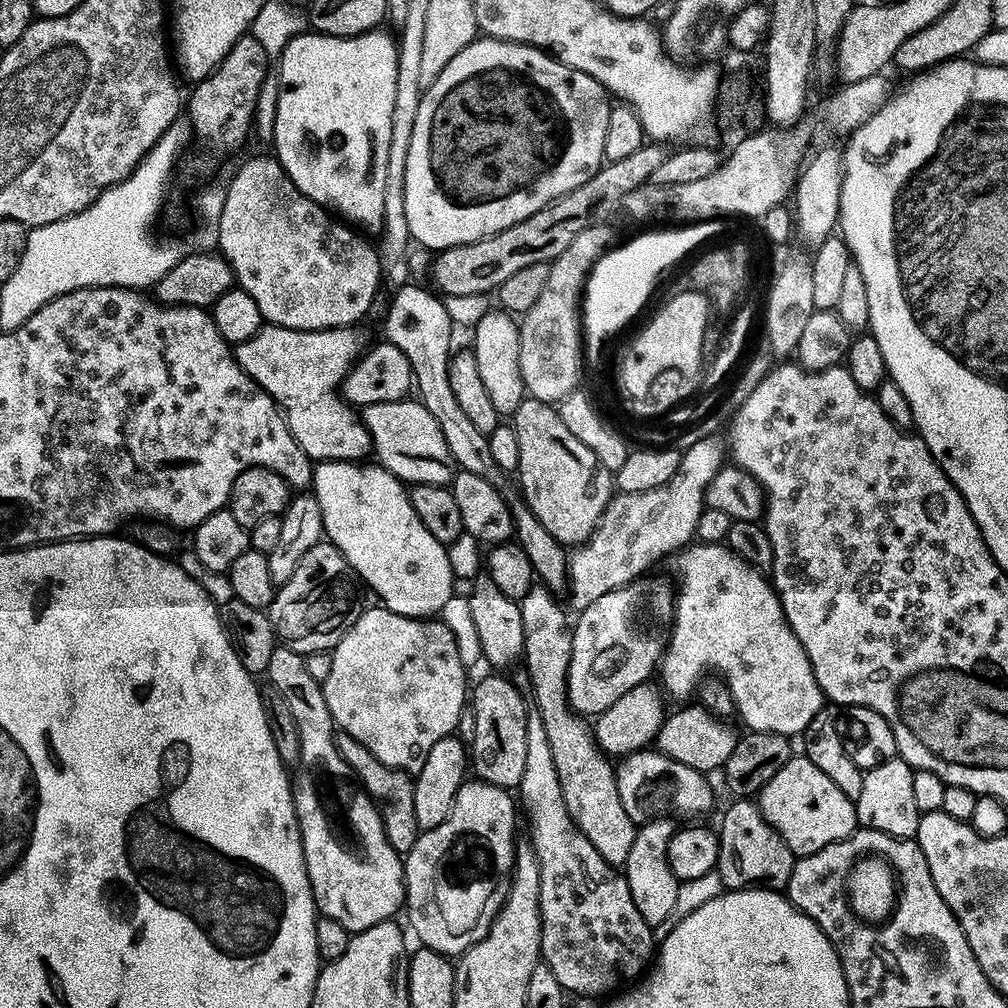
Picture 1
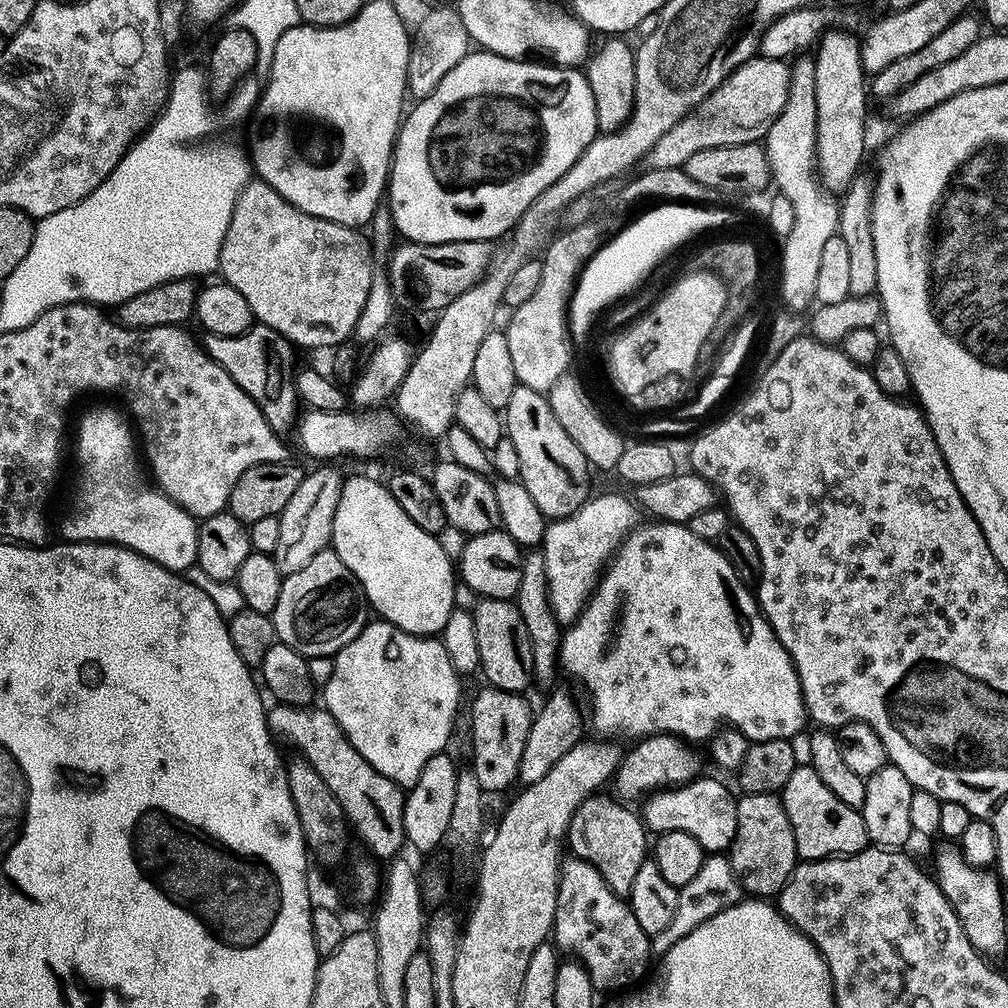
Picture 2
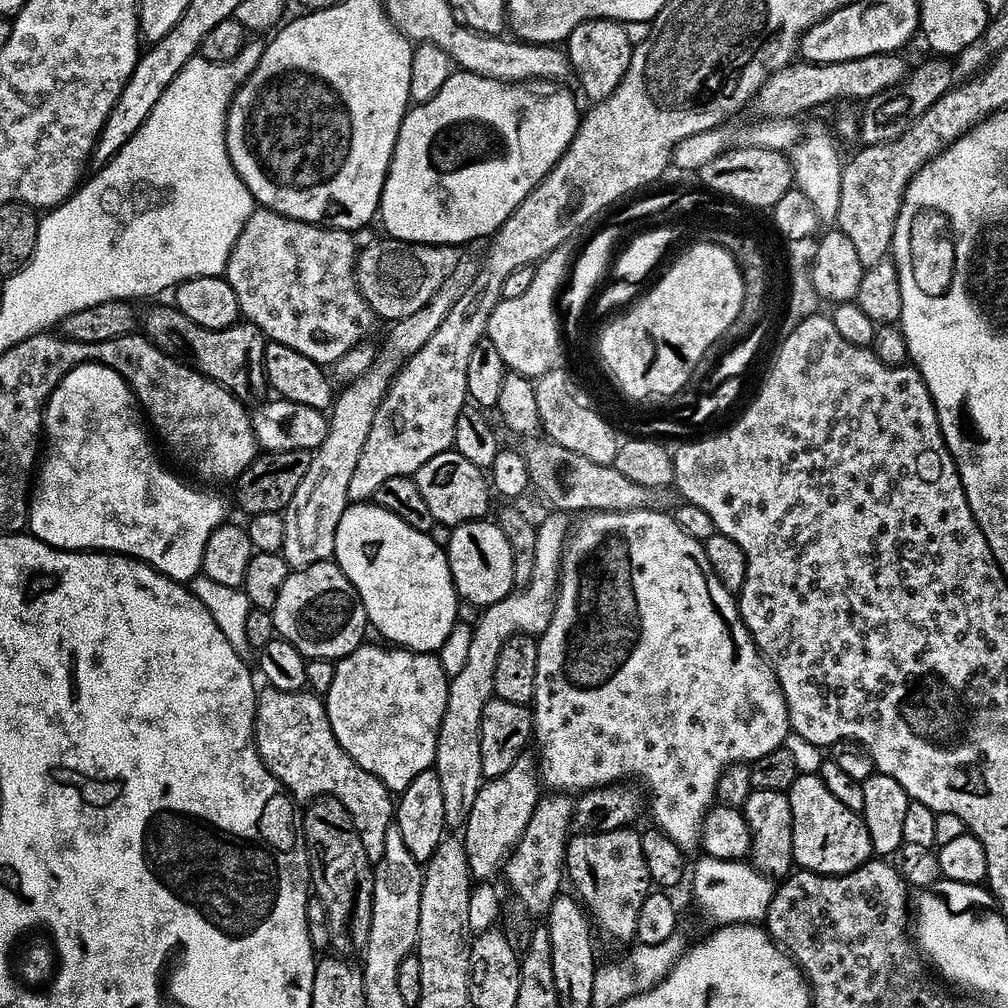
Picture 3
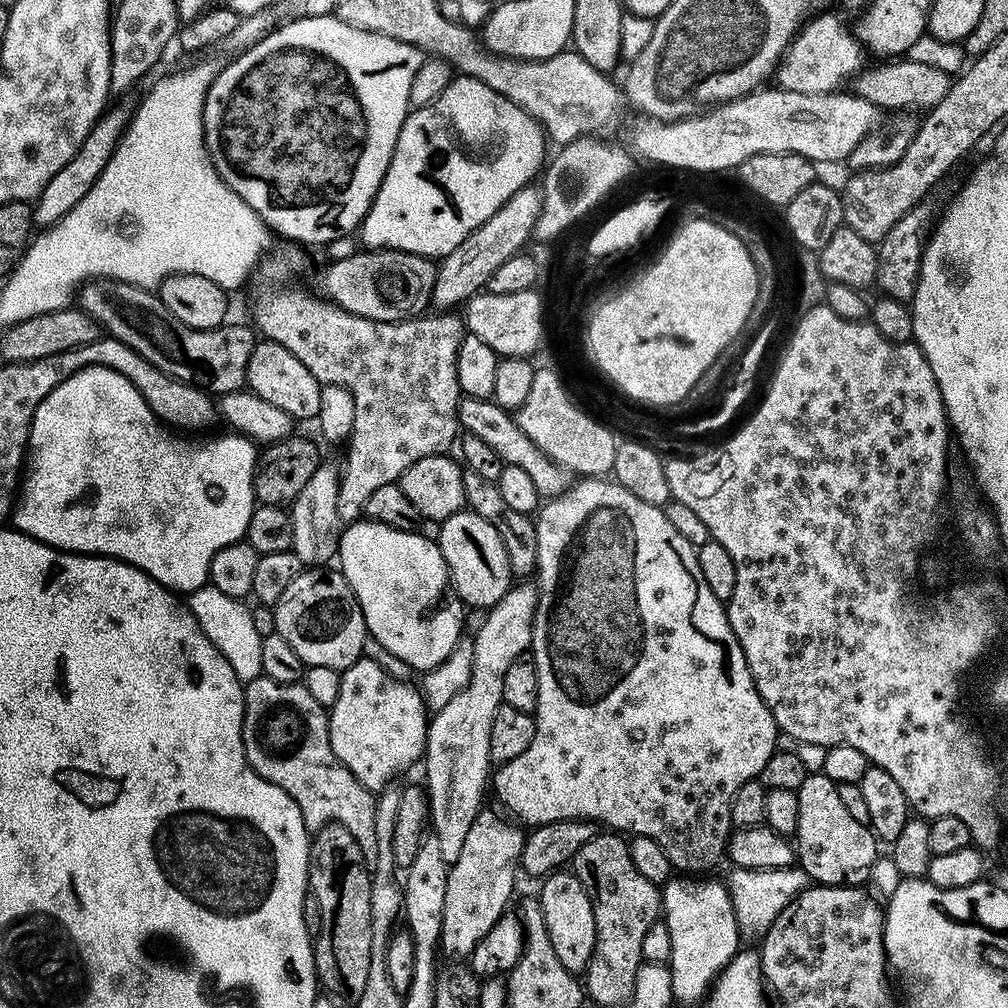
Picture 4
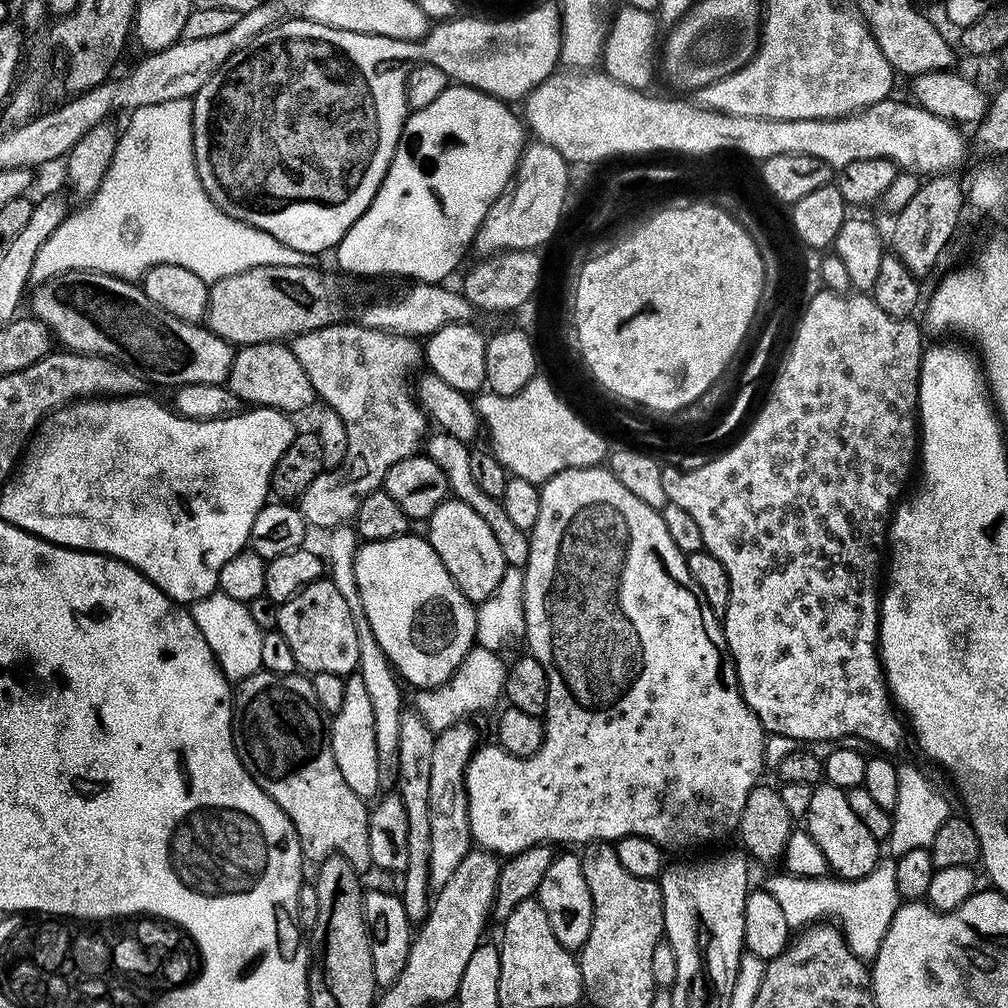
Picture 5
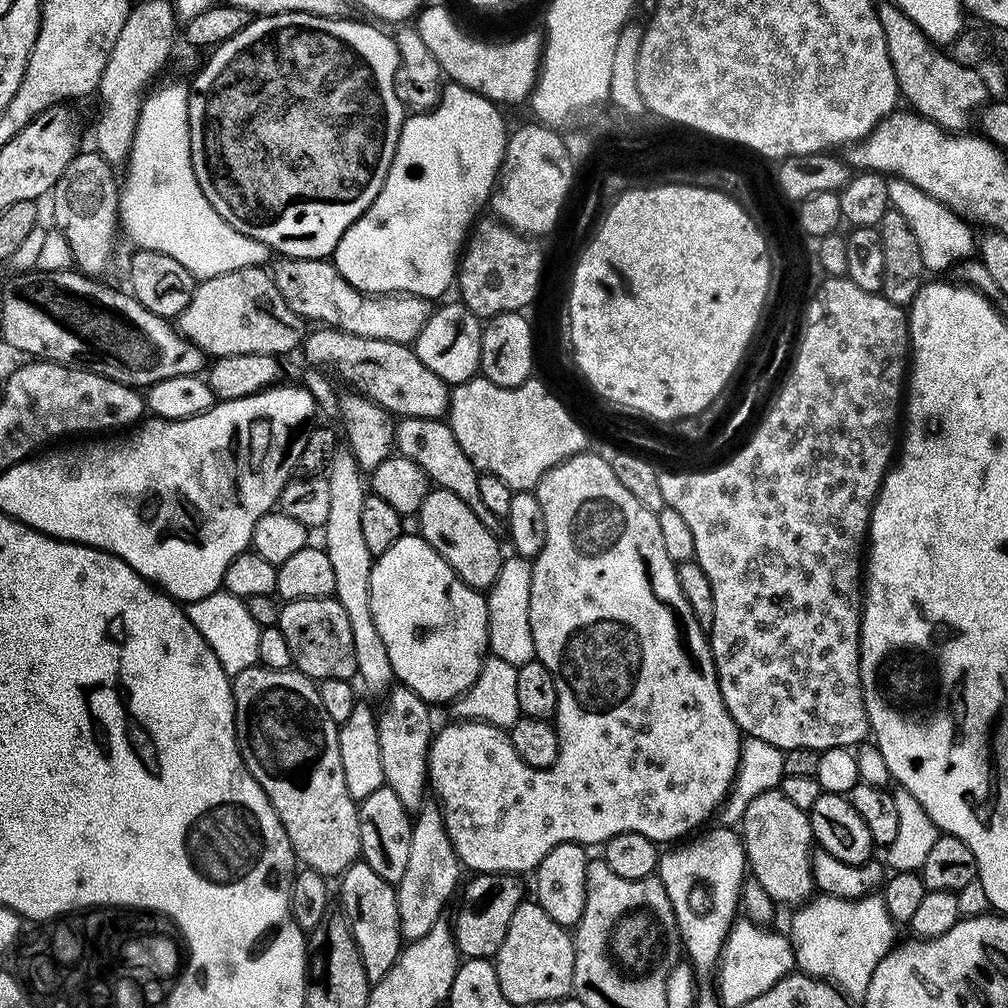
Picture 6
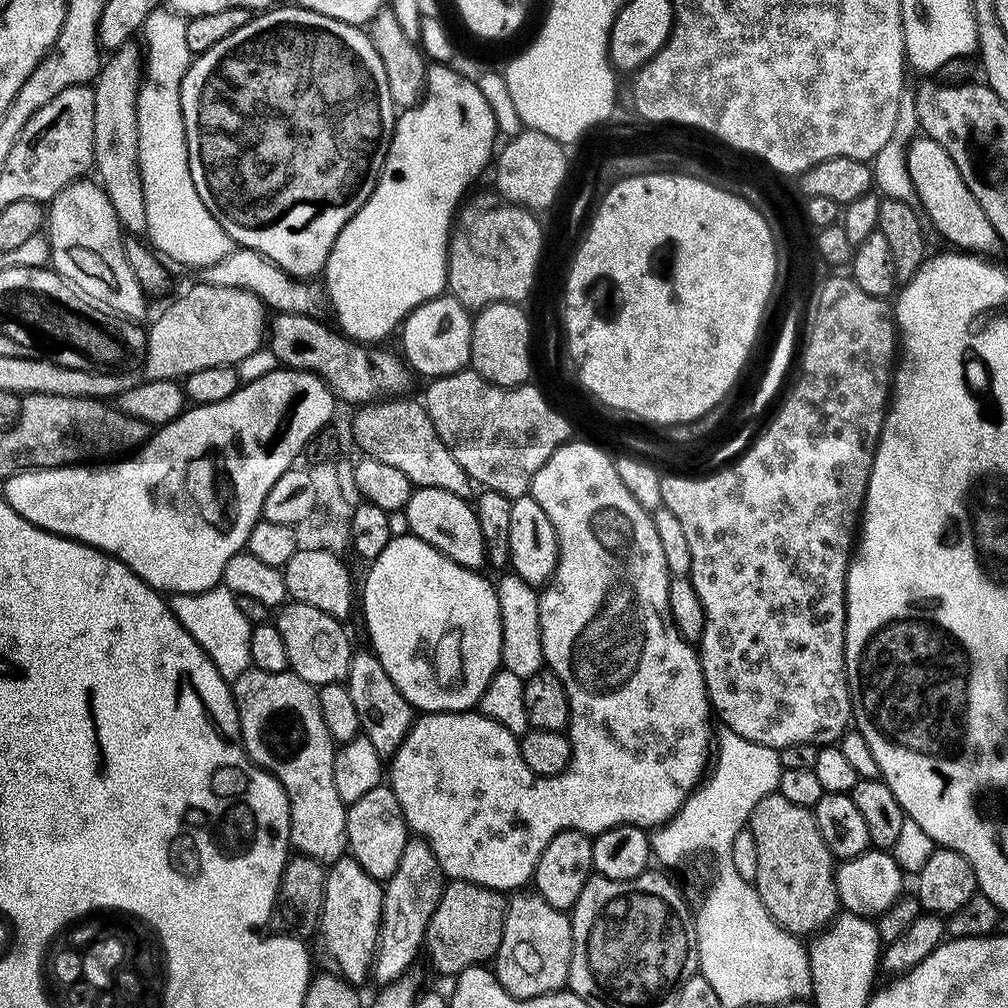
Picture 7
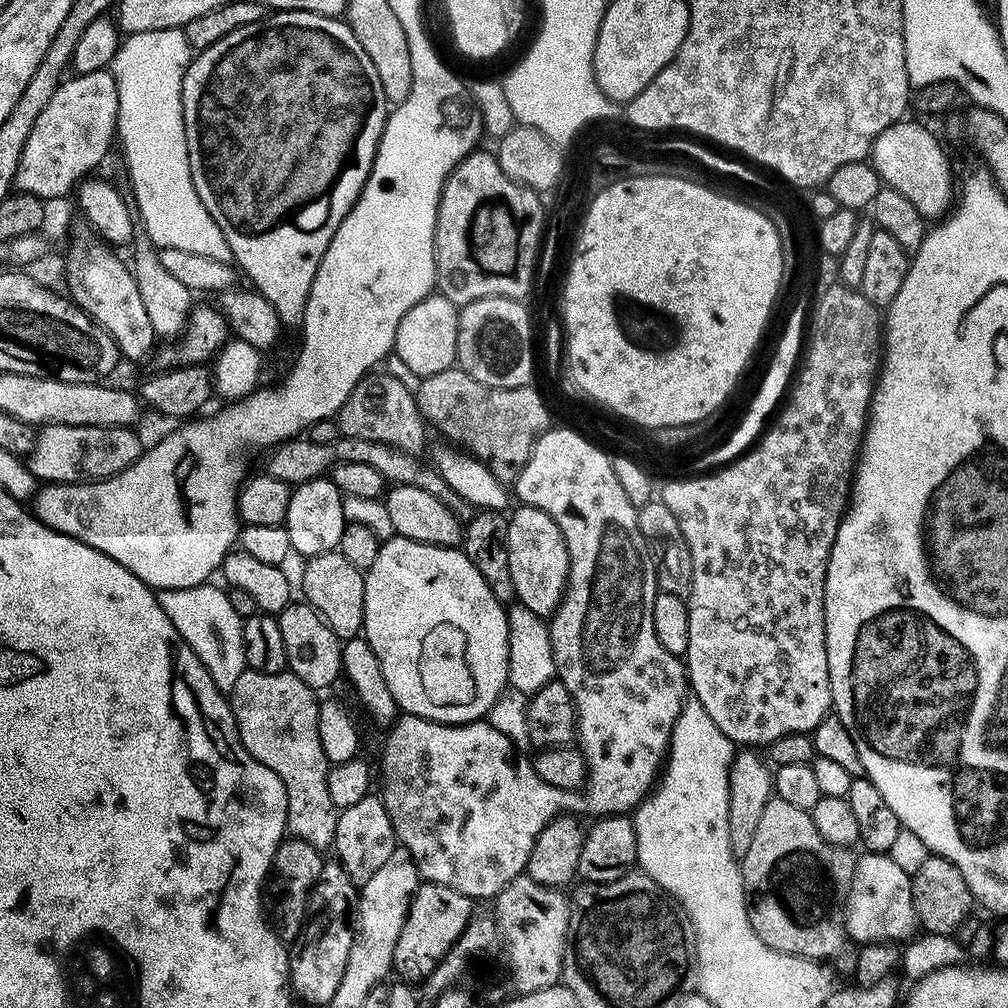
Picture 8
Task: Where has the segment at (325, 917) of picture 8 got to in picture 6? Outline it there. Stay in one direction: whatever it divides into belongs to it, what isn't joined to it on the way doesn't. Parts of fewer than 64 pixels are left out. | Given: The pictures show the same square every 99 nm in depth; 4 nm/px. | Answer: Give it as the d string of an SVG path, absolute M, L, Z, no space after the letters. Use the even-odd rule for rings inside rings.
M363 862L350 865L339 877L340 908L348 929L352 931L354 942L358 946L358 954L362 958L362 966L366 970L369 985L382 982L396 964L402 951L400 935L400 919L398 918L398 898L393 884L386 878L378 878L374 870Z

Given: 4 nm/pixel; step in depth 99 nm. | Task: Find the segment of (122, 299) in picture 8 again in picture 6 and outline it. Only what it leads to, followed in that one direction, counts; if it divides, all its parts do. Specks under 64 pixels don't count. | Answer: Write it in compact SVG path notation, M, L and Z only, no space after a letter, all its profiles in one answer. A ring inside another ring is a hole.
M95 150L81 151L72 157L66 166L62 178L56 181L52 196L52 220L60 227L72 256L76 259L75 267L84 275L93 278L103 277L103 272L112 264L112 251L116 248L116 232L118 236L118 217L120 201L118 199L118 180L112 177L114 168L107 163Z

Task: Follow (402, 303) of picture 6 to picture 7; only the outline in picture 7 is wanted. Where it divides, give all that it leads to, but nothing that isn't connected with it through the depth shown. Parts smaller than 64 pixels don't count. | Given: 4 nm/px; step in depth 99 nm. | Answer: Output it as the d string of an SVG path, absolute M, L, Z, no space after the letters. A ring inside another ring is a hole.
M236 248L230 255L222 260L217 260L211 266L203 269L200 274L201 281L205 284L226 286L227 288L246 289L254 293L265 307L271 311L286 313L310 314L316 309L318 300L324 296L323 289L319 283L312 280L299 280L290 276L277 267L272 260L249 248Z

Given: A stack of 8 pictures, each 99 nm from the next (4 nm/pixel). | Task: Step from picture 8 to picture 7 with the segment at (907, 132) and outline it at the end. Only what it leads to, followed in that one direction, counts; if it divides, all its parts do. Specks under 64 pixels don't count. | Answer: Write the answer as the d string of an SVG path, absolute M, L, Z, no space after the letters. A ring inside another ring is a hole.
M923 134L917 135L907 148L905 162L909 170L910 182L913 183L915 203L918 205L919 211L926 217L931 231L933 228L942 239L949 240L952 243L949 245L953 249L963 250L968 254L992 254L988 252L1001 251L1000 235L994 230L990 218L986 218L986 210L982 210L982 206L976 201L974 194L970 194L970 186L966 186L960 168L954 166L954 158L950 158L950 154L938 142L932 141L930 137Z

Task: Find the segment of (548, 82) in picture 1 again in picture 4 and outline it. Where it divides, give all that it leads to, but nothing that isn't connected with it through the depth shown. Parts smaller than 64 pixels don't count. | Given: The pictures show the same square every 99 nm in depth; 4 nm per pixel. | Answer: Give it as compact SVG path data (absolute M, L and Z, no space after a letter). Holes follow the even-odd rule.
M460 74L430 106L409 111L404 119L384 181L372 199L372 209L358 229L369 249L393 248L429 258L451 254L471 232L518 190L529 187L545 167L546 135L526 110L482 82Z

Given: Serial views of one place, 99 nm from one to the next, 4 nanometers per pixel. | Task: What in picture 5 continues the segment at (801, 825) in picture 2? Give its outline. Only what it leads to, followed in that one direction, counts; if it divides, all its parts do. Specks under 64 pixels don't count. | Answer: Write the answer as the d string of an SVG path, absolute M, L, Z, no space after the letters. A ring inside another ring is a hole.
M821 782L813 787L806 830L814 838L818 850L822 850L829 869L839 879L862 878L874 871L882 859L881 841L875 840L870 830L866 830L866 826L862 826L862 821L854 815L854 810L850 810L847 791L833 784Z

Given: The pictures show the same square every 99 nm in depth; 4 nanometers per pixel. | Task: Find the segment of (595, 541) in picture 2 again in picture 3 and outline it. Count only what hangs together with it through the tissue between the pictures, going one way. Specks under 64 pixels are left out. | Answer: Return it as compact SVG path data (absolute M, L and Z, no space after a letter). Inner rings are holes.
M555 510L547 514L549 516L544 521L536 524L534 571L530 574L530 582L481 611L479 622L473 625L466 665L461 673L449 679L446 711L441 726L438 726L434 765L438 782L442 782L442 806L446 806L444 823L449 829L459 829L463 825L470 814L470 806L474 806L474 794L478 794L486 779L482 774L482 709L493 697L488 684L494 686L494 666L498 666L498 654L511 636L543 637L554 614L556 584L561 573L560 557L570 531L570 516L567 512Z

